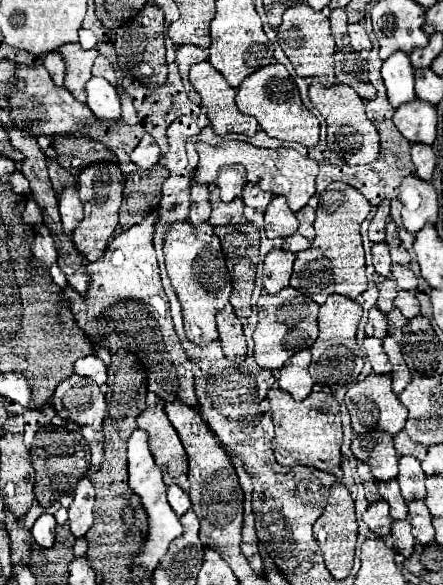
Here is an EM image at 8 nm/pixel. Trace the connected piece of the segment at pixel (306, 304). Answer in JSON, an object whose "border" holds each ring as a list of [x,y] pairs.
{"border":[[[293,287],[281,289],[277,295],[261,295],[257,301],[259,323],[253,333],[255,361],[263,369],[281,369],[285,361],[301,349],[307,349],[317,339],[319,305]]]}

